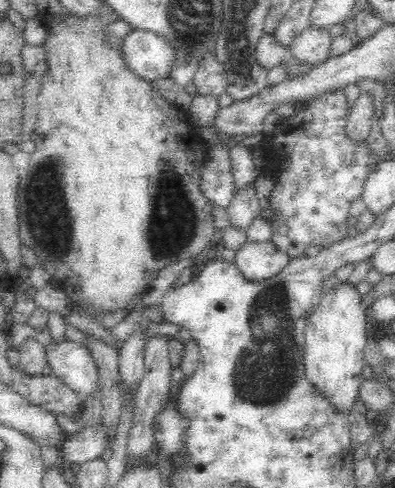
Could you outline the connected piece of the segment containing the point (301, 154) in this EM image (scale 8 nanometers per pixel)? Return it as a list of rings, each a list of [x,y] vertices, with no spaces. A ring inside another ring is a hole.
[[[343,90],[320,95],[318,99],[308,104],[302,103],[296,107],[294,115],[277,123],[271,136],[265,136],[261,146],[266,148],[267,161],[271,174],[276,177],[274,189],[268,200],[268,209],[274,206],[276,217],[270,219],[273,235],[271,241],[282,249],[291,259],[300,258],[300,254],[309,253],[314,245],[327,248],[351,234],[346,219],[352,201],[359,199],[362,184],[366,174],[374,167],[376,156],[370,152],[368,144],[354,143],[345,133],[344,126],[348,115],[348,102]],[[276,160],[286,160],[288,169],[277,172]]]

